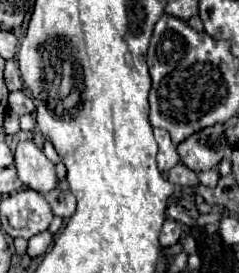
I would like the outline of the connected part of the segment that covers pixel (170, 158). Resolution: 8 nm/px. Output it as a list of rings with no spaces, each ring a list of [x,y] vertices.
[[[155,129],[155,139],[159,143],[159,155],[157,155],[159,169],[163,173],[167,173],[171,167],[175,167],[179,163],[179,155],[177,155],[175,143],[171,141],[171,135],[165,129]]]

